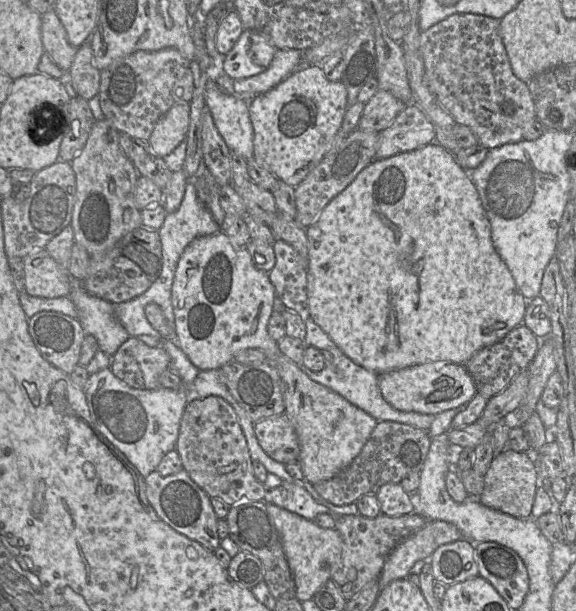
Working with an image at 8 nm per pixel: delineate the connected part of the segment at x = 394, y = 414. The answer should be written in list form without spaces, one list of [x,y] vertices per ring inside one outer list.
[[[304,313],[304,322],[306,325],[306,336],[304,339],[306,345],[316,347],[320,351],[328,350],[333,356],[332,363],[326,365],[321,371],[318,372],[302,366],[302,369],[311,380],[340,394],[351,404],[364,410],[377,421],[395,421],[408,424],[425,431],[429,430],[433,420],[435,419],[435,415],[405,412],[392,407],[381,394],[378,386],[378,374],[354,363],[349,357],[347,357],[329,337],[329,335],[312,319],[311,316],[309,316],[308,313]]]

